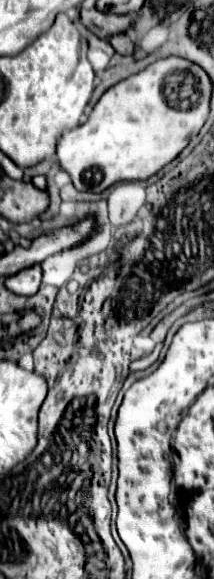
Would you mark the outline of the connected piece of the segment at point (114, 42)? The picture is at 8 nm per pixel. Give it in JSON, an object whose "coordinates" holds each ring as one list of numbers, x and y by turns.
{"coordinates":[[124,33,124,35,112,35,112,39,108,39,108,43,120,55,128,55,130,57,132,51,134,51,134,43,132,43,132,39,130,39,128,33]]}

